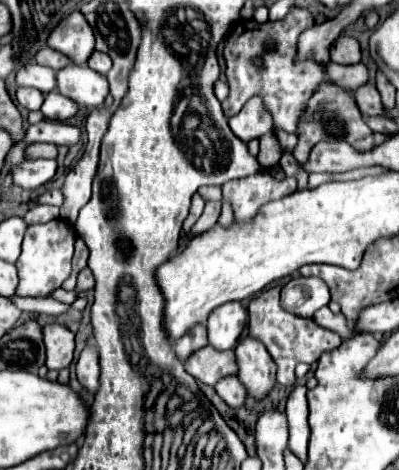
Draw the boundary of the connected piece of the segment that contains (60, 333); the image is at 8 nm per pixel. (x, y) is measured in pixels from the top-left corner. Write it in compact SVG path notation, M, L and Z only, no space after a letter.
M52 323L44 327L44 345L46 345L46 367L64 369L72 363L74 353L74 333L64 325Z

